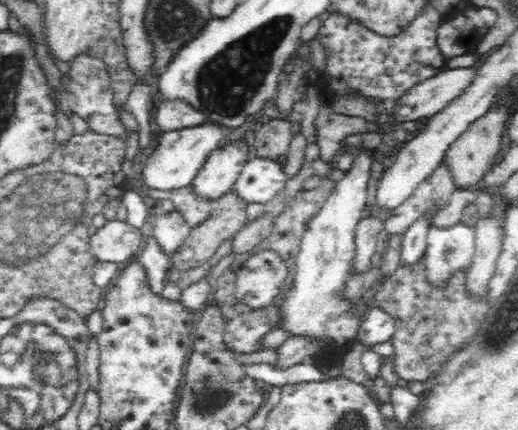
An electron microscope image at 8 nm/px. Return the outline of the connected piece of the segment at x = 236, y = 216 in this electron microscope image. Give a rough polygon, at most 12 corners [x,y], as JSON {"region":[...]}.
{"region":[[231,190],[191,228],[171,268],[196,268],[245,226],[248,202]]}

